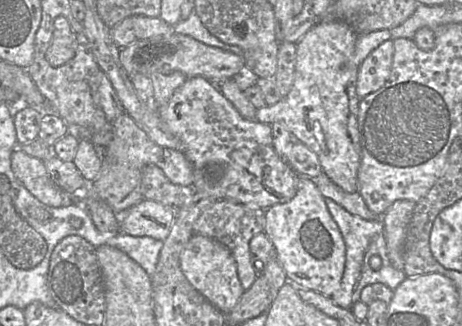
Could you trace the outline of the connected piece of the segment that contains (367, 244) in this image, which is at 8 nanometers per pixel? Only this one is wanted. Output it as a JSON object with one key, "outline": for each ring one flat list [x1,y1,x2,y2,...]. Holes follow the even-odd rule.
{"outline":[[325,199,327,209,338,226,345,244,346,262,340,286,330,297,339,307,350,309,359,302,360,293,366,286,381,283,391,290,395,290,407,277,403,271,396,270,390,263,386,241,383,233,382,219,364,220,347,212,342,206,331,199],[378,256,381,259,379,269,370,266,370,258]]}

